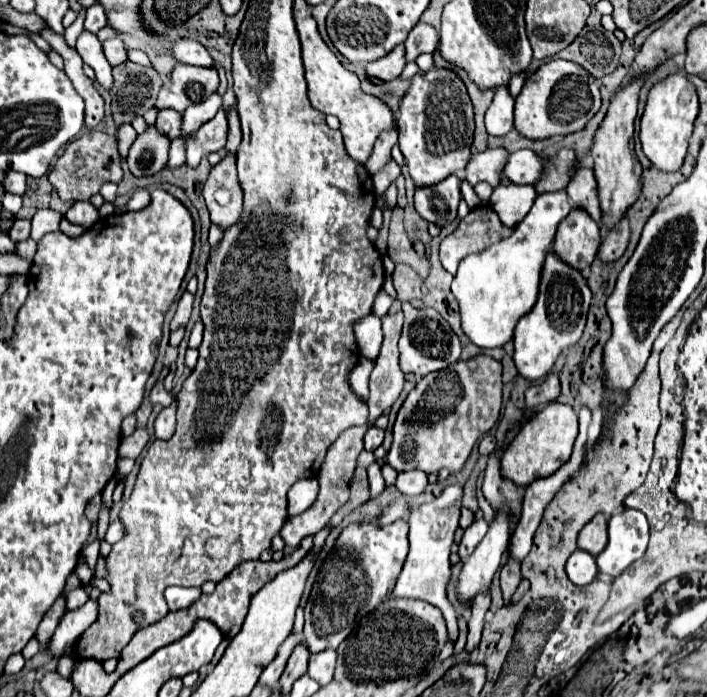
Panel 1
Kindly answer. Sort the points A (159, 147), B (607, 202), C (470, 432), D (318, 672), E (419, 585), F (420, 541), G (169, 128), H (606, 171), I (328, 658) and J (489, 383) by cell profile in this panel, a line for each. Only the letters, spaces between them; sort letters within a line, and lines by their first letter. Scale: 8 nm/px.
A
B H
C J
D I
E F
G

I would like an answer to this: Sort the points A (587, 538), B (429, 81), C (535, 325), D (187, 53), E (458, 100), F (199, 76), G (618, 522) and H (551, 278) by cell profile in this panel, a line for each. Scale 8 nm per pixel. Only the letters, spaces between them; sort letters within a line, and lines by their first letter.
A
B E
C H
D
F
G

